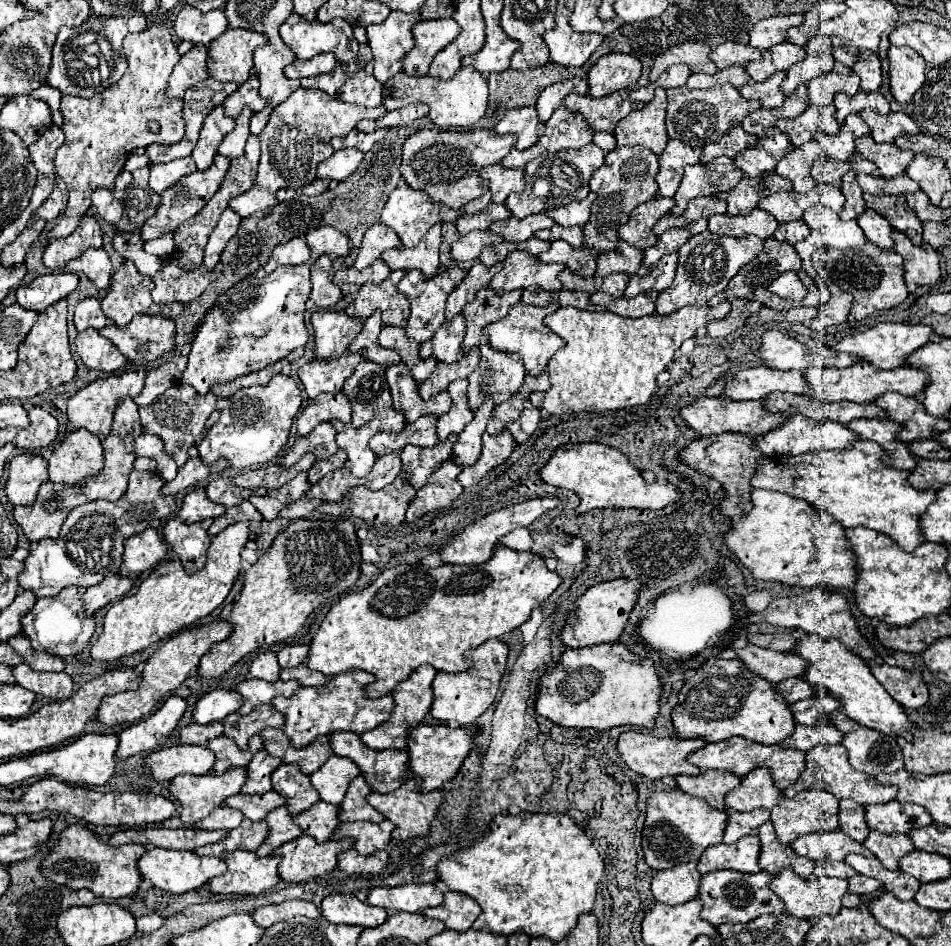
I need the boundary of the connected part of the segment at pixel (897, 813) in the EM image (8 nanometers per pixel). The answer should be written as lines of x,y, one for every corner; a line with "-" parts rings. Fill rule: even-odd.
890,801
884,805
866,805
866,821
870,829
880,833
910,833
932,823
930,813
922,805

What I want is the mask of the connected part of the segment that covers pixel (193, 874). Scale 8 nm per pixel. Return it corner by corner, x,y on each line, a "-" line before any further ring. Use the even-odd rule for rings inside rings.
154,847
154,849
148,849
140,857
138,869
144,879
152,881
154,887
170,891
170,893
186,893
186,891
202,887
212,877
222,875
228,869
228,865
220,857
200,857
194,851
170,851
170,849
156,849

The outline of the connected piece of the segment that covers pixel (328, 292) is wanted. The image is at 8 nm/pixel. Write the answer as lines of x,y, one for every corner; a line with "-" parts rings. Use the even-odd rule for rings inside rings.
322,255
322,257
312,265
310,281
312,281
310,301
312,301
316,307
330,309
330,307
334,307
334,305
340,301
342,291
340,291
340,287
332,281
332,263
330,263
328,255

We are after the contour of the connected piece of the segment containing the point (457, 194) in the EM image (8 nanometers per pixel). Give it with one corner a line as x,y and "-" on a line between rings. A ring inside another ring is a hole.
422,129
410,135
402,145
400,173
410,189
424,191
432,201
444,203
450,209
462,211
466,203
488,191
488,181
480,179
480,169
498,163
516,145
512,135
496,135
488,129
468,131
444,131

